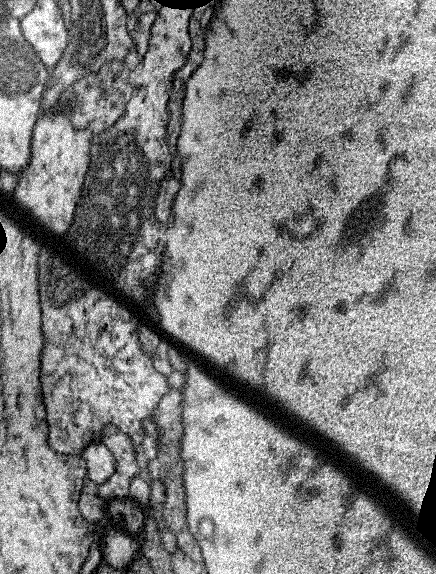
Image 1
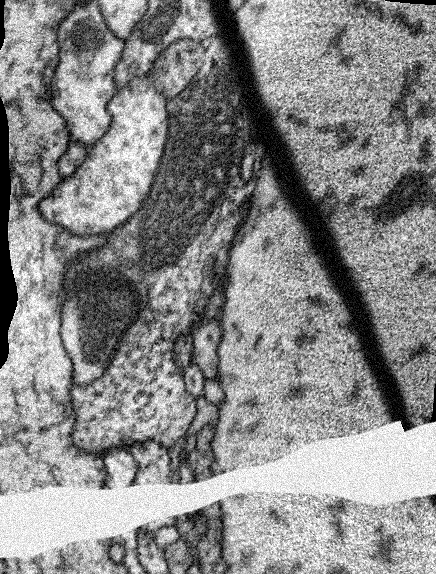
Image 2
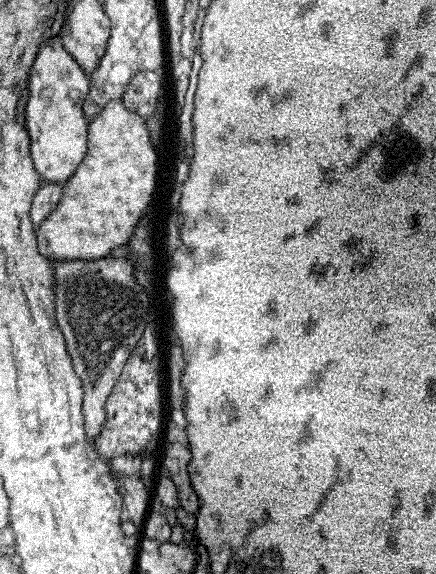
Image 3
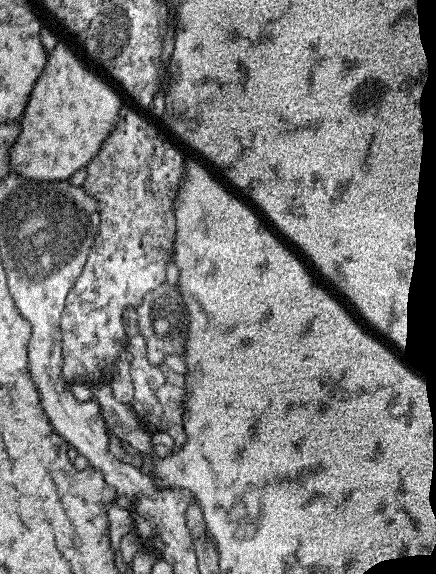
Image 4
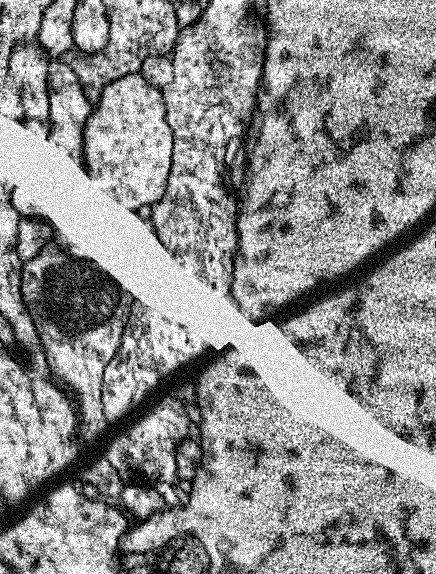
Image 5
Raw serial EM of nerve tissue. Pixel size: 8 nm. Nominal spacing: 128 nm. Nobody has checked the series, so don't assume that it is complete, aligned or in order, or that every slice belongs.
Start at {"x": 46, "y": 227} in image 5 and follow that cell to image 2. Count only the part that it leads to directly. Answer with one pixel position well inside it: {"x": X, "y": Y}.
{"x": 76, "y": 152}

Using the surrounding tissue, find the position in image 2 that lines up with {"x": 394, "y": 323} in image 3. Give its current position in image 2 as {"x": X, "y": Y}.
{"x": 388, "y": 344}

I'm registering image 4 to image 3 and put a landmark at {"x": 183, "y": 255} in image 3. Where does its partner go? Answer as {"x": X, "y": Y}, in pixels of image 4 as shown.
{"x": 183, "y": 184}

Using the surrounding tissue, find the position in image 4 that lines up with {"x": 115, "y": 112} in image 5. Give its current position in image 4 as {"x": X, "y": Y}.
{"x": 68, "y": 66}

